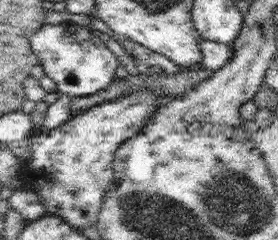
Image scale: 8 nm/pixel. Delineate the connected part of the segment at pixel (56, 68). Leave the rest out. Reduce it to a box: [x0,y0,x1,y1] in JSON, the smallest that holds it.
[32,21,122,97]

